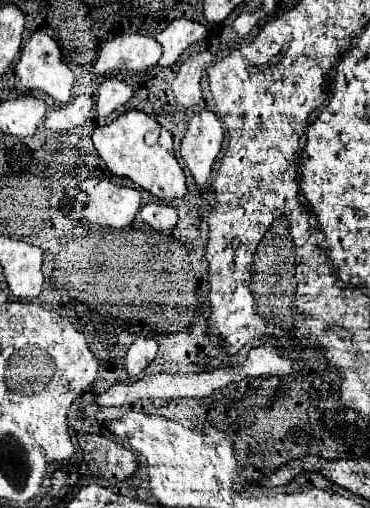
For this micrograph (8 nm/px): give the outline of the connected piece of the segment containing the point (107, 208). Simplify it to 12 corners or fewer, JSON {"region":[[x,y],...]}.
{"region":[[85,178],[83,220],[133,228],[141,194],[105,178]]}

